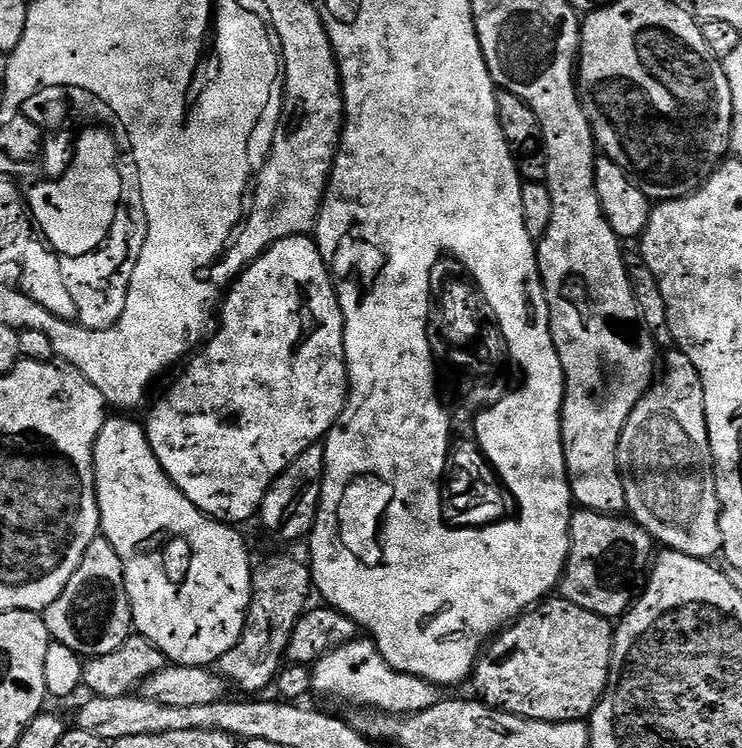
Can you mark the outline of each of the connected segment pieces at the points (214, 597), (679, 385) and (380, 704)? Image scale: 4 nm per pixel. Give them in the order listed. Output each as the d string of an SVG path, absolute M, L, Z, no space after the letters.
M105 419L94 446L94 474L96 475L96 497L98 498L98 510L100 511L100 532L110 542L110 546L114 546L114 550L118 550L118 558L122 558L126 590L132 607L132 623L135 631L156 644L158 650L162 650L164 657L171 661L173 665L215 665L216 661L222 658L222 654L226 654L226 650L230 650L238 642L238 638L244 629L248 607L252 601L254 560L248 557L247 542L236 533L239 531L233 525L225 524L222 520L213 520L211 516L207 516L205 512L198 510L198 506L194 506L194 502L190 502L190 498L186 498L176 489L172 479L162 470L158 458L152 453L147 431L141 425L139 428L132 420Z
M668 372L661 380L659 377L638 401L634 411L628 415L622 438L616 447L616 465L624 487L624 503L631 519L641 524L653 541L660 543L661 540L665 549L711 561L716 558L712 556L721 555L724 547L719 511L700 512L704 504L704 491L707 488L709 491L710 477L714 472L712 451L704 417L704 401L693 377L685 372Z
M357 638L351 644L343 644L321 658L312 668L312 686L317 693L320 691L324 696L333 696L336 700L349 700L350 703L356 704L352 706L363 706L378 712L390 712L394 716L411 716L414 712L430 710L430 706L434 706L442 699L441 689L437 685L420 680L416 676L404 676L391 668L386 658L382 658L375 643L368 638Z

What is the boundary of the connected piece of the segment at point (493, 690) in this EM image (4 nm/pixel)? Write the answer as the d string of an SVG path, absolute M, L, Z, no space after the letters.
M563 598L552 599L545 599L513 620L483 649L470 684L476 687L475 695L483 703L506 714L551 724L587 721L610 683L608 675L612 669L614 624L609 617L582 610L582 606L574 606L574 602Z

